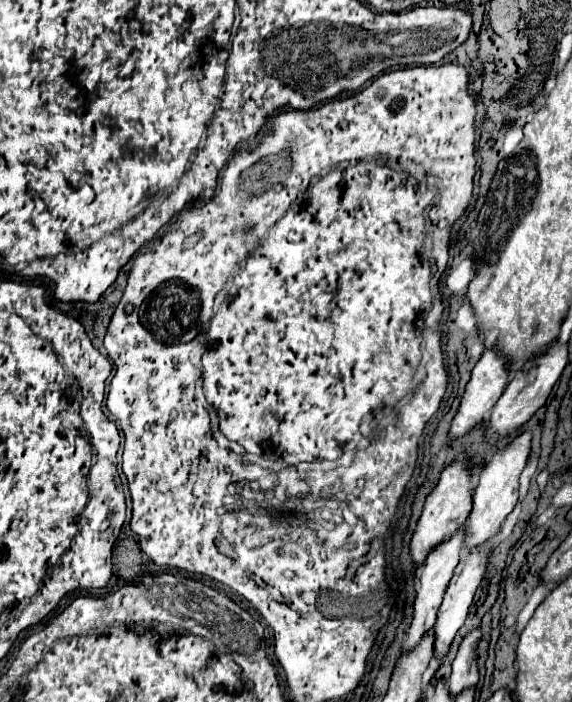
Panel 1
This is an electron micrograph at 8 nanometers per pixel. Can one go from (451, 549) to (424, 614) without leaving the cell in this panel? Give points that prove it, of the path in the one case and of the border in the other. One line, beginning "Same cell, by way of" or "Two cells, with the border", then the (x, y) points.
Same cell, by way of (427, 581)

